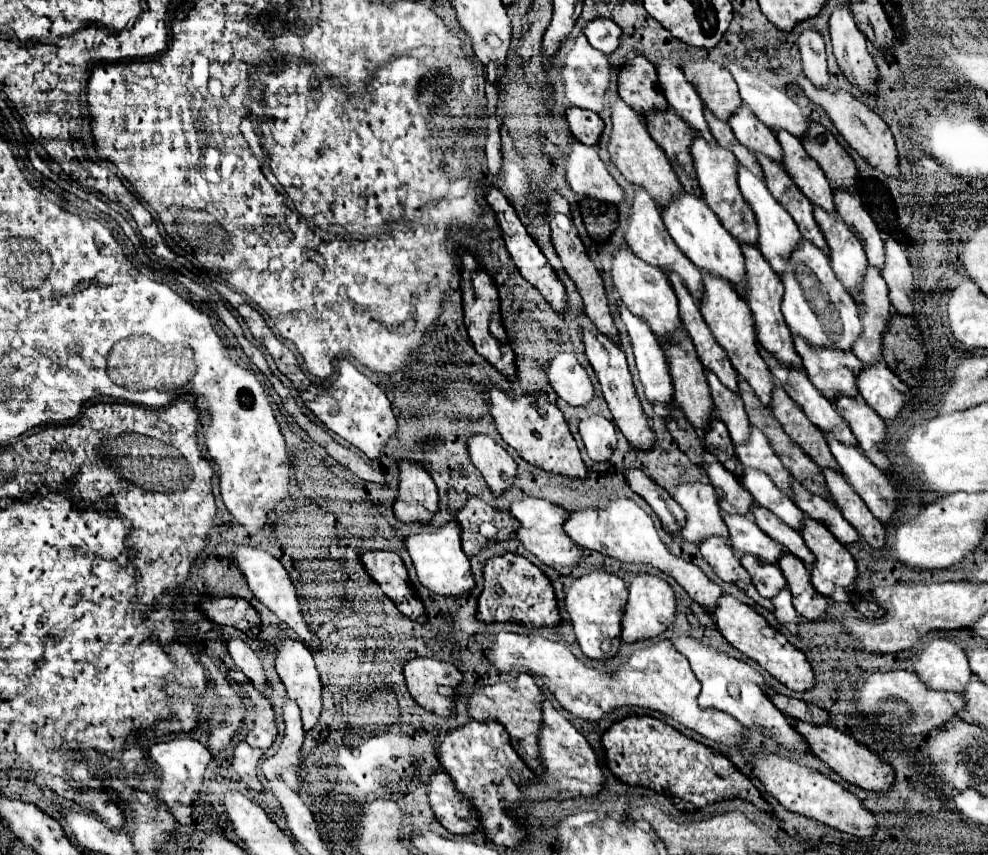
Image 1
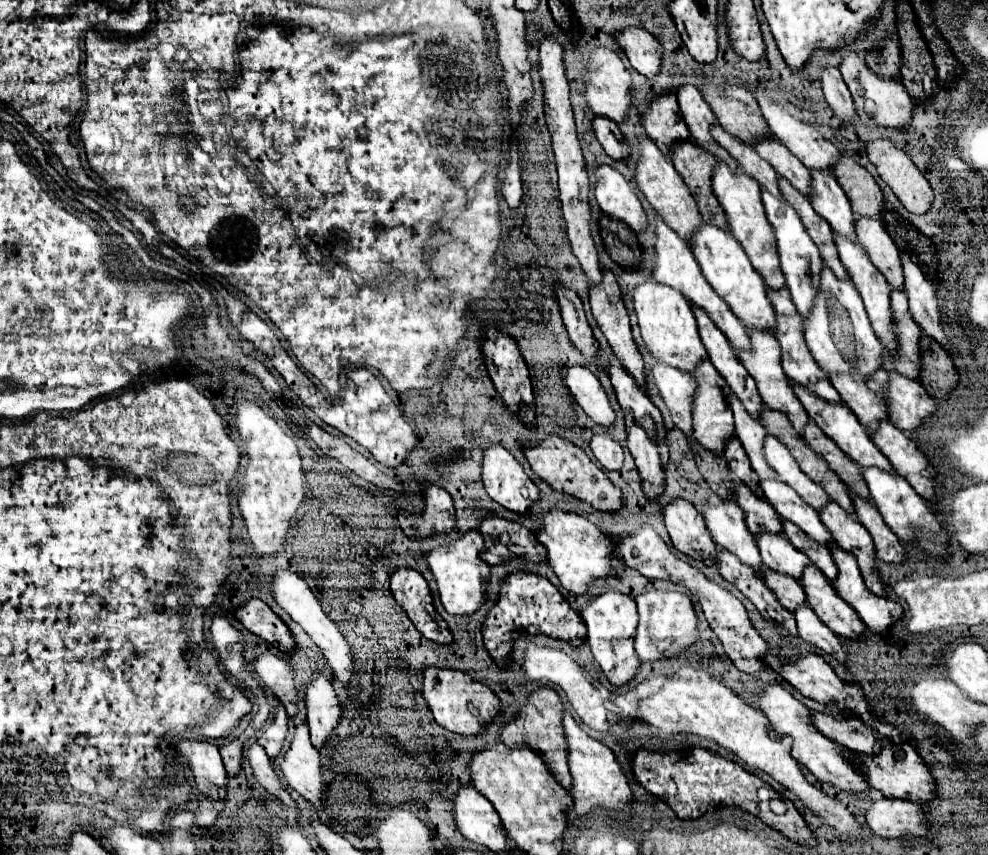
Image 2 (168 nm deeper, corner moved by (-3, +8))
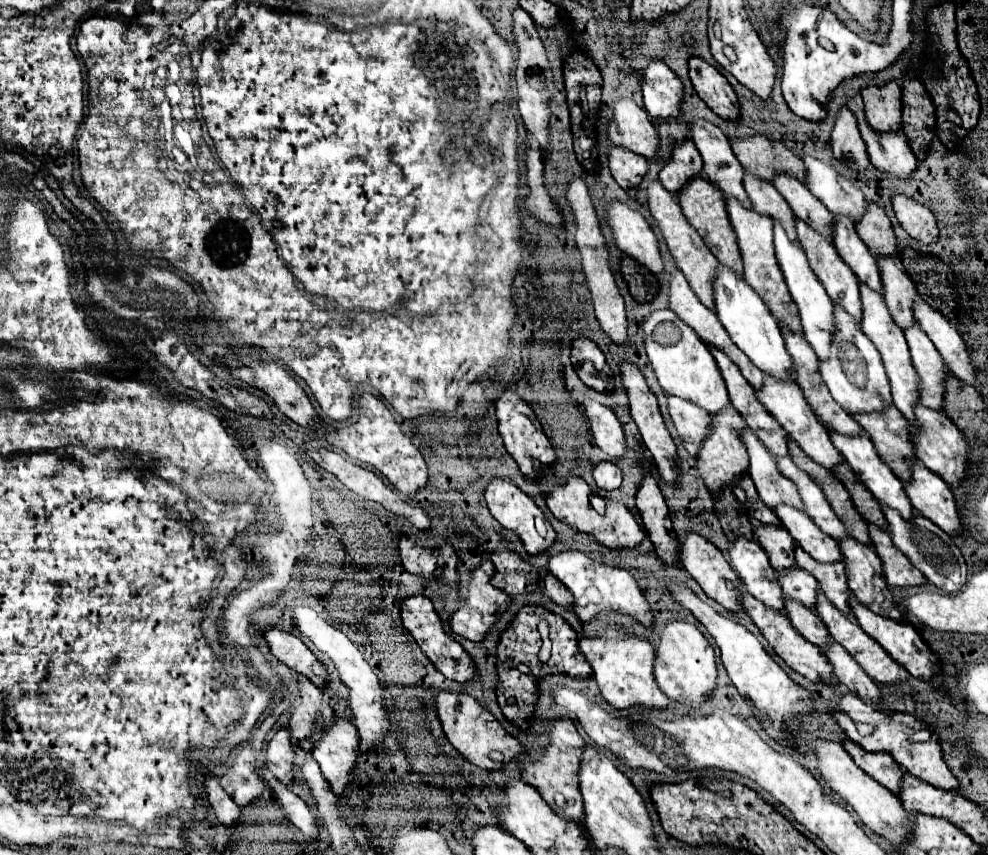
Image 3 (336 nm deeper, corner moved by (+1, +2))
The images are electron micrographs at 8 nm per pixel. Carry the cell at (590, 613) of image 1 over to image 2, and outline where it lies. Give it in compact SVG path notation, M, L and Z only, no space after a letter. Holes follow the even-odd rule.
M607 590L601 596L595 596L581 612L581 618L587 626L587 644L597 660L597 664L601 666L603 674L607 676L607 680L613 686L625 686L629 684L639 666L641 660L633 648L635 642L635 630L637 630L637 606L635 600L631 596L623 596L615 590Z

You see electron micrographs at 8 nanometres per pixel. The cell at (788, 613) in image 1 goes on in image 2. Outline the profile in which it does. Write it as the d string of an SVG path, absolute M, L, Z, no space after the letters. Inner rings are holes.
M801 606L797 612L795 612L795 620L797 620L797 628L799 628L799 636L821 648L823 652L831 654L835 660L839 660L841 664L845 664L847 660L847 650L843 648L841 640L817 618L817 614L809 608L809 606Z

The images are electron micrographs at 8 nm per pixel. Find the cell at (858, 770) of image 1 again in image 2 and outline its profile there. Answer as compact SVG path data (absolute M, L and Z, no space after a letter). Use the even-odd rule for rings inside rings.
M881 740L883 750L879 756L863 756L861 754L861 770L867 776L869 784L885 794L891 794L891 798L901 800L913 800L919 804L927 804L935 798L935 778L931 776L927 764L921 760L917 750L911 744L893 744L889 740Z

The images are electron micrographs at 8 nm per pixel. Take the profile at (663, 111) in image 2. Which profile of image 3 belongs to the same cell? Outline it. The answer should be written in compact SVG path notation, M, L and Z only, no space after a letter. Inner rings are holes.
M687 138L673 144L671 158L661 168L659 180L669 192L677 194L677 190L681 190L681 182L685 182L689 174L701 174L701 154L695 148L693 140Z

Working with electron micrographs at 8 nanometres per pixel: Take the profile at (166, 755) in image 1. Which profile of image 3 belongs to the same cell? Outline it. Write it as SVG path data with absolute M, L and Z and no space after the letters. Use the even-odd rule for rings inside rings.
M205 772L205 790L215 818L221 824L233 826L239 818L239 806L233 802L233 798L229 798L229 794L225 794L219 780L211 772Z

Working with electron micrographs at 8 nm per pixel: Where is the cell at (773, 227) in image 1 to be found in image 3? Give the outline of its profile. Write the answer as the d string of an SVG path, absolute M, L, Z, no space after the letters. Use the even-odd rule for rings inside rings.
M773 220L775 226L775 254L777 254L777 262L779 268L785 276L789 294L793 298L793 302L799 308L799 316L801 316L801 326L803 326L803 336L805 340L811 344L811 348L817 352L819 358L825 358L825 354L829 354L829 342L831 342L831 334L833 334L833 302L829 298L829 294L825 292L823 284L817 280L817 276L813 274L807 254L805 250L799 246L799 242L791 242L781 226L779 220Z

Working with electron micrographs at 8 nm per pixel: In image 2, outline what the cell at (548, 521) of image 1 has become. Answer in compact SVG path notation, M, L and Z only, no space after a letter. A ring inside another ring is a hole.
M551 510L549 514L543 516L543 524L545 528L537 532L537 538L547 548L549 566L555 570L565 590L577 596L587 594L589 586L597 578L609 578L617 574L611 568L611 558L615 556L613 542L587 518L577 516L577 514L567 514L561 510Z

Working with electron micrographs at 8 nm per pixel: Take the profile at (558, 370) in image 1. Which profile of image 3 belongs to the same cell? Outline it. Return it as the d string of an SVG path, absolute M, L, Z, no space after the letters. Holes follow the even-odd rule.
M585 398L583 406L585 406L585 414L589 418L591 432L597 446L603 452L607 452L611 458L621 458L625 454L627 444L625 444L623 428L617 416L613 414L613 410L595 402L593 398Z

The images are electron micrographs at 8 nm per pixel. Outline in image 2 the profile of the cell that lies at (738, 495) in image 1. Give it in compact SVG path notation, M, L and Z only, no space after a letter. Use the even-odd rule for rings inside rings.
M735 484L735 488L737 488L735 502L745 512L747 528L753 534L757 534L757 532L773 532L773 534L779 534L781 532L781 516L777 516L777 512L773 512L773 508L769 508L769 502L765 498L757 498L743 484L741 486Z

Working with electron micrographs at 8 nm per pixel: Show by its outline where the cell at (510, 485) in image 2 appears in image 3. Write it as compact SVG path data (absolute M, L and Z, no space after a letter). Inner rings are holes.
M495 476L489 480L487 488L485 488L485 500L487 500L487 506L489 506L489 512L493 514L493 518L497 518L497 522L501 526L505 526L507 530L513 530L515 534L521 536L523 544L525 544L525 550L529 554L537 554L537 552L543 552L547 550L547 546L555 540L555 532L549 530L549 536L541 536L535 528L535 518L537 516L543 516L543 512L539 510L539 506L531 500L531 496L527 496L525 492L521 492L509 478L501 478L501 476Z

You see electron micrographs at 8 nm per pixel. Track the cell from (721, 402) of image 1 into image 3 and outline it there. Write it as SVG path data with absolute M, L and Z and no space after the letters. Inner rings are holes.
M749 428L741 430L741 440L749 452L749 474L757 486L759 498L769 508L775 508L777 504L791 504L803 510L797 488L777 470L775 456L765 450L763 442Z

